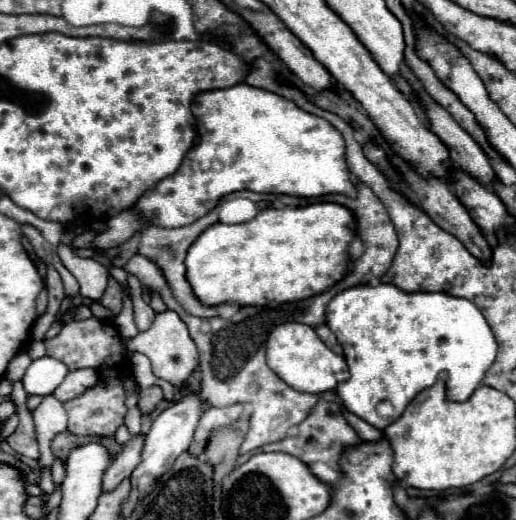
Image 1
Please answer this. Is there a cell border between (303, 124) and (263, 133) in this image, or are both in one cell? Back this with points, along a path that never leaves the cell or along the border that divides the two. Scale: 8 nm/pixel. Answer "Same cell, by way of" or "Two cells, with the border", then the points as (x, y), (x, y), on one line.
Same cell, by way of (280, 122)

